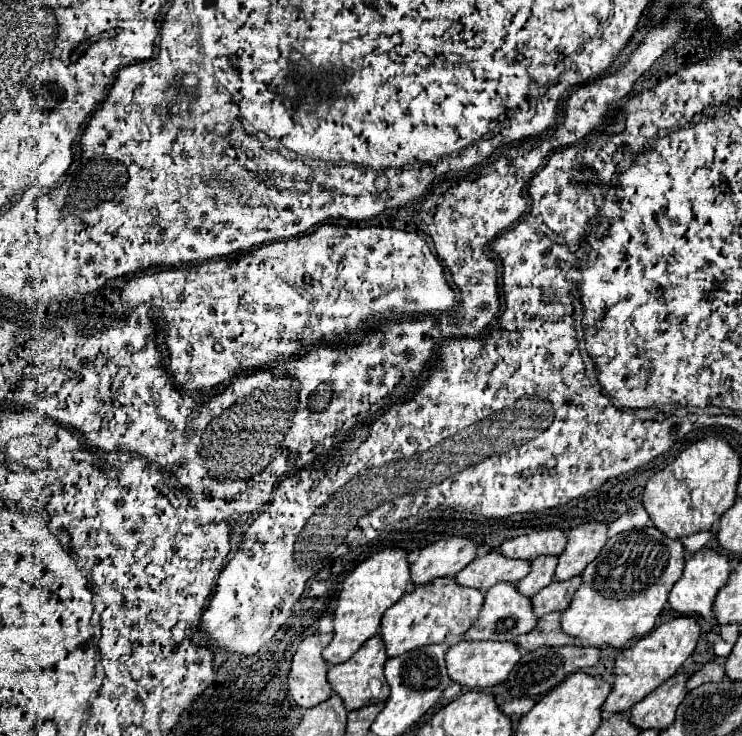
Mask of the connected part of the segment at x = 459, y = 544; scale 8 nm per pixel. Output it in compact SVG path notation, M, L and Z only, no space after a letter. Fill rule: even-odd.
M469 536L441 538L421 550L421 556L411 564L411 580L427 584L439 576L455 576L479 552L479 544Z

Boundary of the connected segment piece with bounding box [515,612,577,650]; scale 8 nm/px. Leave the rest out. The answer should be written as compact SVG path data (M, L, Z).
M551 612L539 618L537 628L533 628L531 632L517 636L517 646L523 650L537 650L541 646L567 646L567 644L577 644L577 640L573 640L573 636L565 636L565 632L561 632L561 612Z

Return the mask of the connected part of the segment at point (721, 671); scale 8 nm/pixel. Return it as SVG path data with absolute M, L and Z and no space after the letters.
M709 662L705 666L701 666L701 670L697 670L691 678L689 678L689 690L705 684L705 682L721 682L725 678L725 666L717 664L717 662Z

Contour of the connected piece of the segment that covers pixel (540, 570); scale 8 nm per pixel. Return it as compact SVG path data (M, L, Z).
M539 556L537 560L531 560L531 572L517 582L519 592L525 596L535 596L541 588L549 586L555 578L555 566L557 556Z

